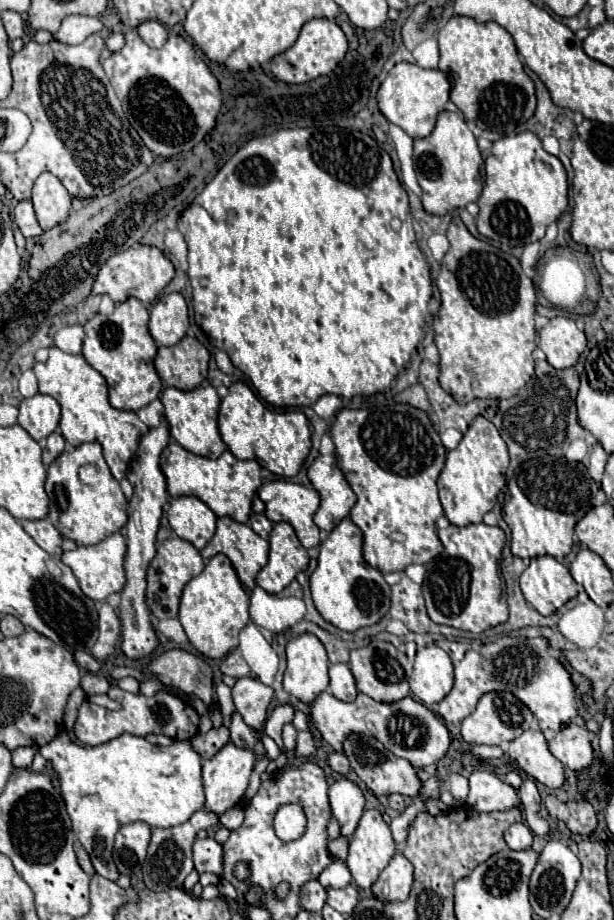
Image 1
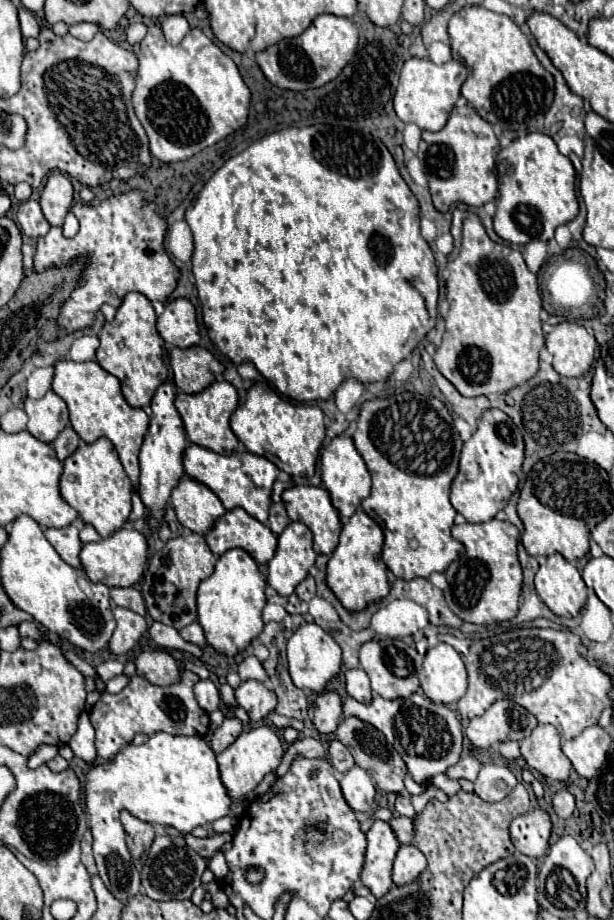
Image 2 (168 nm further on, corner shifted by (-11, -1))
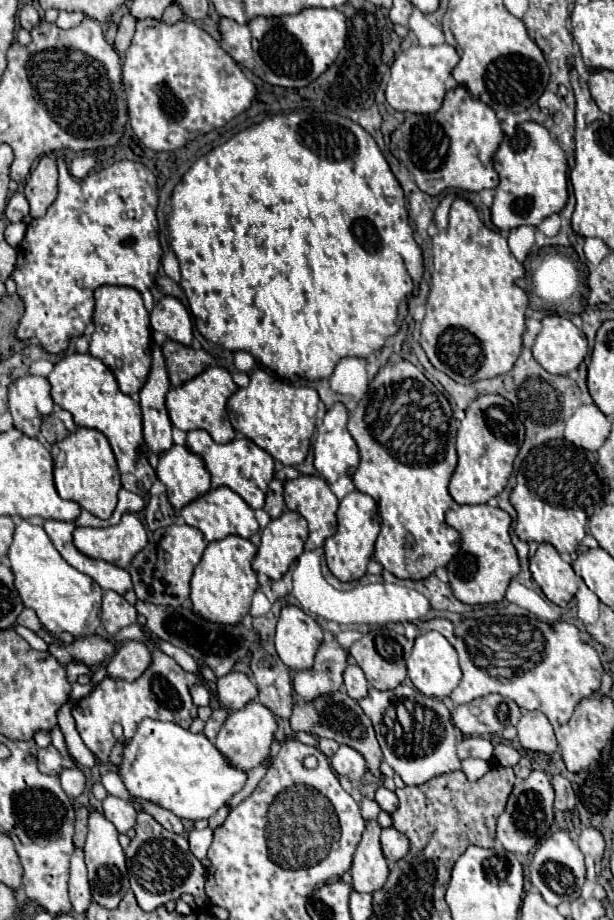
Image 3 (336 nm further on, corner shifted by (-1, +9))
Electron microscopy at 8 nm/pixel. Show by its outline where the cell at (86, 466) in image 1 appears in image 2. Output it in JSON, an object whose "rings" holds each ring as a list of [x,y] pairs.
{"rings":[[[98,438],[92,444],[80,444],[78,450],[64,460],[64,472],[60,476],[60,494],[74,510],[78,510],[84,522],[96,528],[102,538],[118,532],[128,520],[132,510],[130,488],[132,484],[108,438]]]}

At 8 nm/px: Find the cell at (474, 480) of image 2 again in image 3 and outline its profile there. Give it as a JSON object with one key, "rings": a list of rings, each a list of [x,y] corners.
{"rings":[[[500,394],[478,396],[460,422],[456,436],[458,466],[450,478],[448,492],[456,504],[486,504],[498,496],[512,474],[512,462],[524,442],[524,426],[518,420],[512,404]]]}

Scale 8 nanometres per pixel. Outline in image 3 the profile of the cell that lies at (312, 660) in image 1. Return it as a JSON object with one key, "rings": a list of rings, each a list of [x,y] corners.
{"rings":[[[298,606],[282,608],[276,628],[276,652],[290,670],[308,670],[324,640],[320,624]]]}

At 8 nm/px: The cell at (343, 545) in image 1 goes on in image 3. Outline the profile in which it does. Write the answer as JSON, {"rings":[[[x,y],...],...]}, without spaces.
{"rings":[[[354,490],[352,494],[348,494],[340,502],[336,518],[338,518],[336,534],[330,536],[324,542],[324,556],[326,556],[326,564],[328,564],[330,572],[340,582],[352,582],[352,580],[358,580],[358,578],[366,576],[366,566],[372,560],[374,542],[376,542],[376,536],[380,532],[378,506],[376,506],[376,502],[370,496]]]}

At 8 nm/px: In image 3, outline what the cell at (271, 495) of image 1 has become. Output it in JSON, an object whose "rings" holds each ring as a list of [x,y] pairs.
{"rings":[[[298,476],[294,480],[286,480],[284,482],[284,502],[290,510],[294,510],[306,518],[308,530],[310,530],[308,540],[306,540],[308,550],[320,548],[324,544],[324,540],[336,532],[338,500],[332,494],[332,490],[324,478],[320,478],[320,476]]]}

